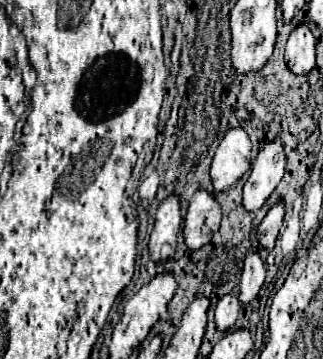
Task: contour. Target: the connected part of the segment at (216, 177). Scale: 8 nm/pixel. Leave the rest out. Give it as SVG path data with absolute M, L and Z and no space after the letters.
M242 128L228 130L220 146L216 148L210 166L210 178L216 190L226 190L242 178L242 174L252 164L250 150L252 150L252 140L246 134L246 130Z

